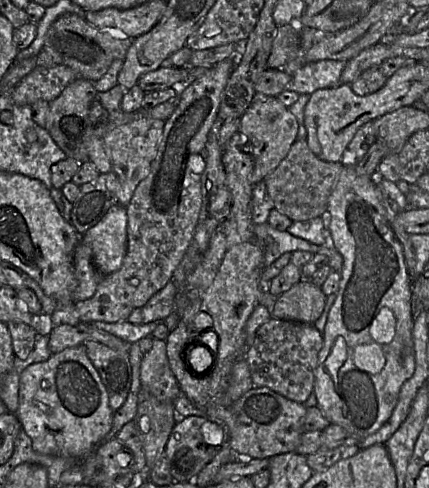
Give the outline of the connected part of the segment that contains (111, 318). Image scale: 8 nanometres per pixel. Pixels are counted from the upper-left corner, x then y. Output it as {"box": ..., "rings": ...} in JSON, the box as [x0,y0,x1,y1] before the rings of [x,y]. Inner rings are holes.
{"box":[74,57,237,323],"rings":[[[228,57],[218,62],[190,84],[175,83],[172,86],[178,91],[178,95],[176,95],[178,98],[171,98],[168,101],[175,102],[176,108],[165,121],[156,156],[151,162],[148,174],[137,185],[130,202],[125,206],[127,213],[127,252],[118,270],[102,276],[92,297],[74,303],[82,323],[125,321],[135,308],[142,308],[154,294],[171,280],[191,243],[202,206],[201,174],[193,171],[191,157],[200,154],[205,148],[212,125],[218,118],[221,94],[237,65],[237,57]]]}

